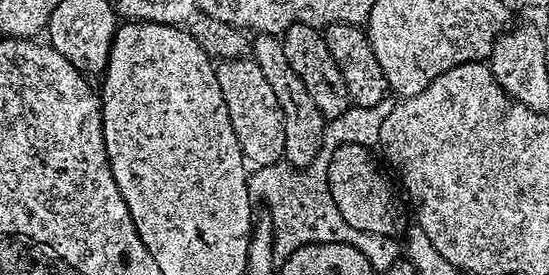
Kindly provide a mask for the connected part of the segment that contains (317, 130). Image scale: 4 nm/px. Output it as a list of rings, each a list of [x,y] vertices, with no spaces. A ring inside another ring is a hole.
[[[257,34],[252,41],[251,54],[253,60],[262,69],[262,75],[274,91],[278,103],[282,105],[284,128],[286,129],[286,149],[284,159],[294,169],[305,169],[313,163],[318,151],[322,147],[323,135],[326,127],[324,115],[310,100],[301,78],[290,68],[286,58],[283,42],[272,35]]]

